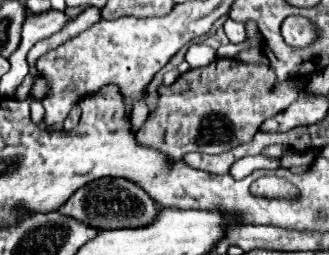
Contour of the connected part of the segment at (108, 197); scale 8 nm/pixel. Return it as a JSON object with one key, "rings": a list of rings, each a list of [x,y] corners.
{"rings":[[[104,178],[92,184],[86,184],[78,192],[74,192],[68,198],[68,202],[60,208],[60,212],[76,220],[84,220],[86,224],[92,224],[94,228],[100,228],[100,230],[116,230],[116,228],[140,228],[148,224],[148,220],[156,216],[158,206],[148,194],[144,194],[144,190],[136,188],[130,180]]]}

